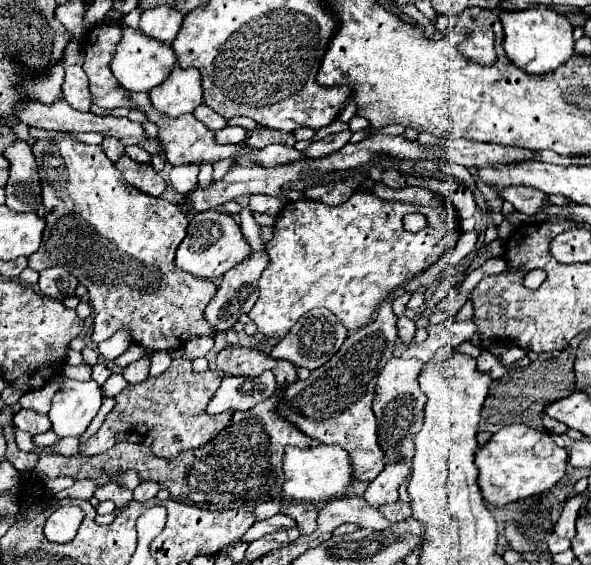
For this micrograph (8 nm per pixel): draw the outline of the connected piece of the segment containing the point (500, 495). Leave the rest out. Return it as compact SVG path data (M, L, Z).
M513 423L501 427L483 447L477 449L475 465L479 469L479 487L485 503L491 507L505 507L555 487L567 473L569 455L549 433L523 423Z

